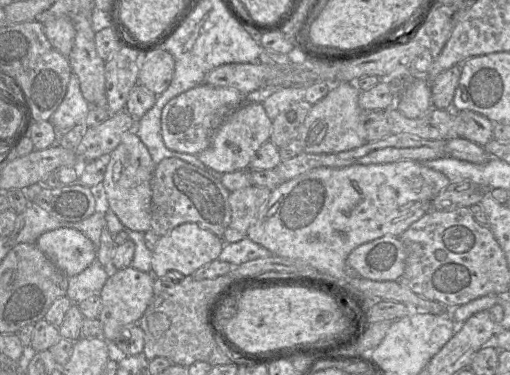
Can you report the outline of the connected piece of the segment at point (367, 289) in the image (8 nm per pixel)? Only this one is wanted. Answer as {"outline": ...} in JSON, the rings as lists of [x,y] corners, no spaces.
{"outline":[[[399,161],[384,164],[355,164],[342,168],[319,167],[301,174],[272,190],[270,198],[247,231],[247,238],[263,246],[273,255],[302,260],[335,282],[358,291],[366,304],[395,301],[412,307],[414,311],[448,314],[450,308],[415,294],[400,281],[373,281],[353,278],[344,271],[346,259],[356,247],[385,235],[400,236],[412,223],[431,210],[433,199],[448,185],[449,179],[421,162]]]}

